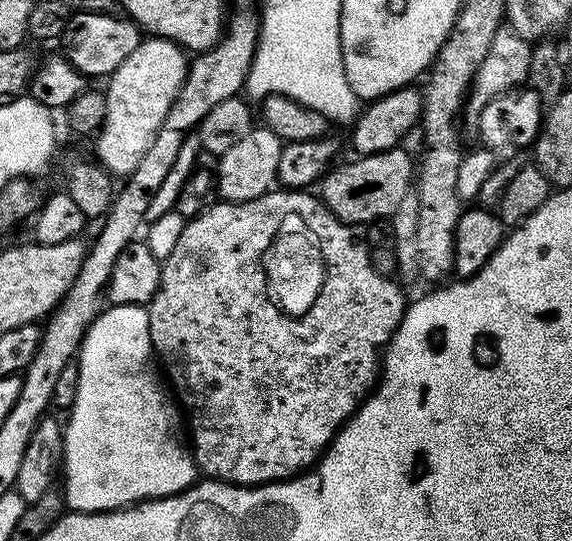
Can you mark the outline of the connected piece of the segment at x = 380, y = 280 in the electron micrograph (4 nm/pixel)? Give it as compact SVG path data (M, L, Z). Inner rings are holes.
M286 188L272 189L269 194L262 194L257 200L249 200L248 202L225 202L215 200L210 203L201 213L195 218L186 219L183 223L183 231L177 240L173 252L169 252L167 258L162 259L161 265L161 284L159 290L155 293L155 298L146 307L147 315L149 316L149 336L151 337L151 349L156 355L163 357L162 369L167 369L166 377L171 377L170 385L173 387L174 393L177 395L178 401L181 403L182 409L185 411L186 421L189 423L189 442L193 447L196 467L200 471L203 470L208 479L218 480L221 482L232 482L235 486L261 486L264 482L281 482L285 478L294 478L303 473L304 470L315 465L319 461L322 453L330 444L335 436L335 431L351 417L359 408L359 403L367 397L369 391L376 385L377 375L381 369L381 351L390 342L395 335L396 328L401 324L403 319L403 311L405 309L405 301L403 302L403 294L397 287L391 283L390 277L378 274L373 268L373 264L367 255L367 247L354 234L352 227L348 223L340 222L318 197L315 198L306 189L288 190Z

